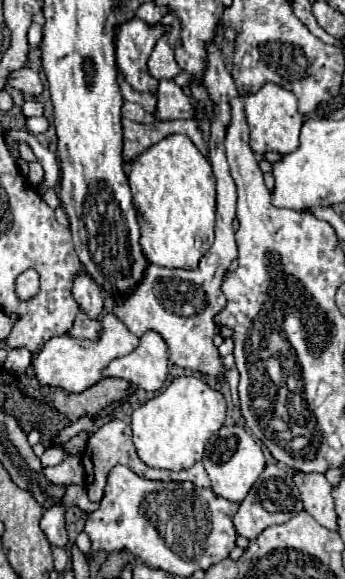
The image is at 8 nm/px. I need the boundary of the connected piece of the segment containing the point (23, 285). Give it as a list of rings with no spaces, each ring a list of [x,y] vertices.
[[[34,270],[20,274],[16,280],[16,292],[20,298],[32,298],[36,294],[38,286],[40,286],[40,282],[38,282],[38,274]]]

